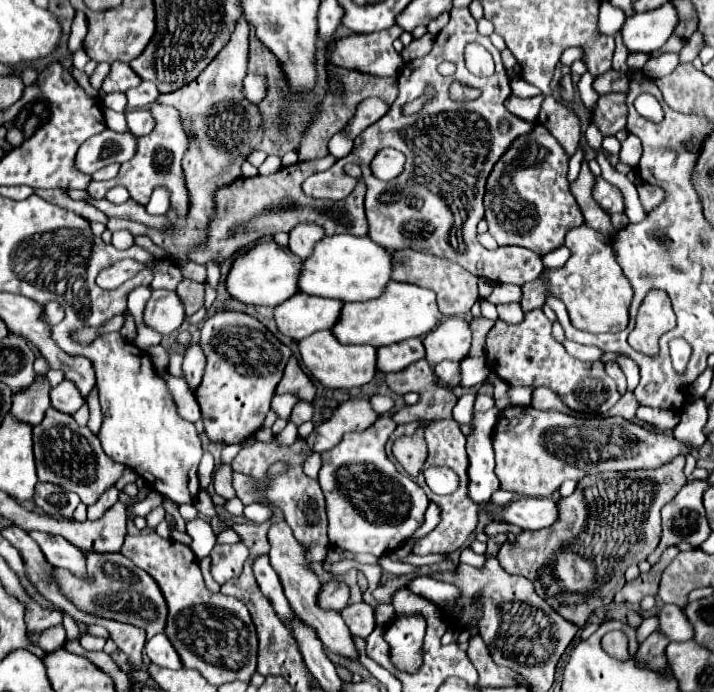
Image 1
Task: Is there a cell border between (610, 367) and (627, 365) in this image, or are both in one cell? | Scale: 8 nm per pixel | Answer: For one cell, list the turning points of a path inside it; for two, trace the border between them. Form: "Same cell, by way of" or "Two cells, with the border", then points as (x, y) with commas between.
Two cells, with the border (615, 361), (619, 365), (619, 368), (621, 368), (621, 370), (623, 371), (623, 374), (625, 375), (626, 391)

